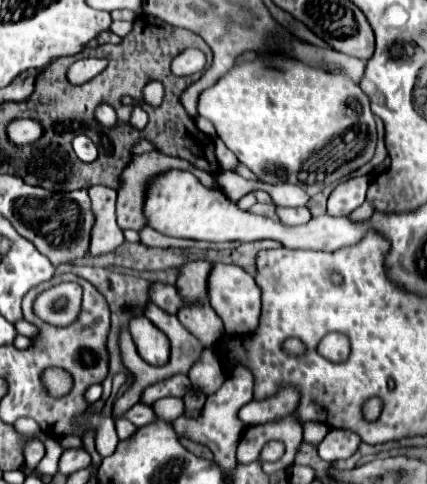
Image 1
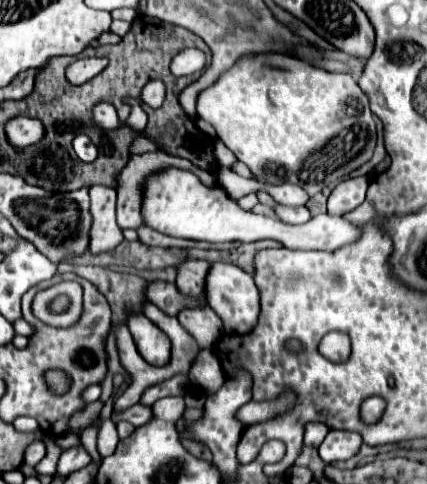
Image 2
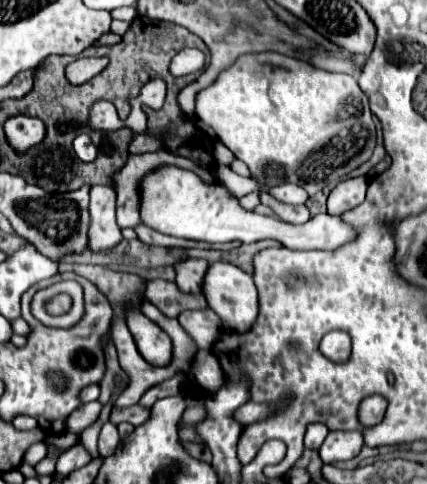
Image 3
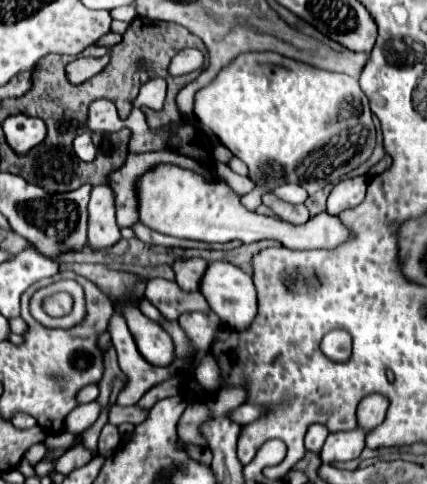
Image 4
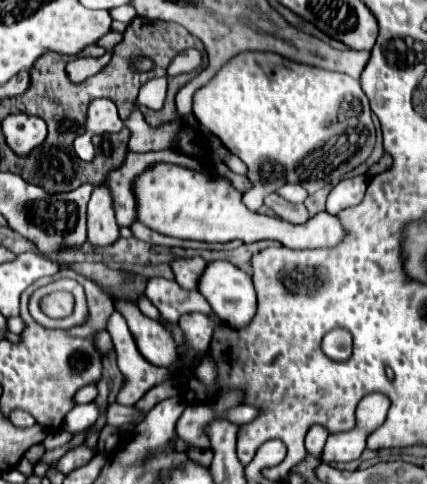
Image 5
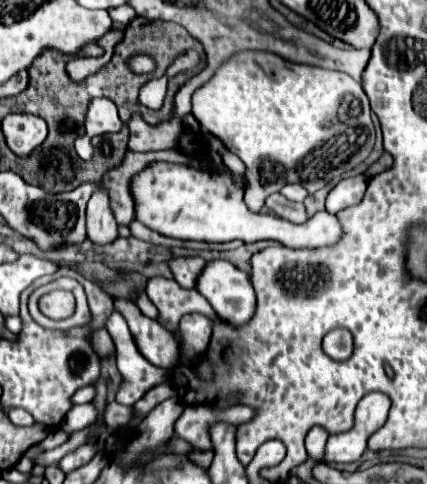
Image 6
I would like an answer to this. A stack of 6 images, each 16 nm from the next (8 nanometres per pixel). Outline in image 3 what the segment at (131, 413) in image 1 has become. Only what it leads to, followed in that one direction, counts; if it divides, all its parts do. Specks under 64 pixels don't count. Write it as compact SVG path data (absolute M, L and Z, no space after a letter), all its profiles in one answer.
M140 404L130 406L130 408L124 408L124 410L112 408L112 414L110 414L112 424L130 422L130 424L134 424L134 426L140 426L140 424L144 424L148 418L150 418L150 408L144 408L144 406L140 406Z

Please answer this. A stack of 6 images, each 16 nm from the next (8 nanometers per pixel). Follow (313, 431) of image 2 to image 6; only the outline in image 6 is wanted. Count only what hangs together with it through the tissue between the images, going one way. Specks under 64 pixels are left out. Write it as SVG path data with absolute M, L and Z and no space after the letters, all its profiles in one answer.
M314 426L308 434L306 434L306 450L312 458L322 462L322 454L324 454L324 444L326 444L328 432L322 426Z

